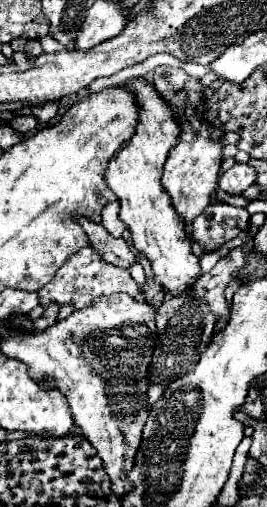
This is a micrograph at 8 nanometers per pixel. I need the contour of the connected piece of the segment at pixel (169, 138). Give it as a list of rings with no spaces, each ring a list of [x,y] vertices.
[[[129,78],[127,82],[123,82],[123,86],[137,100],[139,120],[131,140],[127,140],[119,148],[115,158],[109,160],[105,170],[105,182],[115,192],[121,204],[119,216],[131,232],[133,246],[149,258],[155,282],[169,290],[171,296],[177,296],[191,288],[191,284],[199,276],[199,258],[193,256],[191,242],[185,238],[187,232],[183,220],[177,220],[177,214],[171,208],[171,200],[159,184],[167,152],[175,146],[175,140],[179,138],[179,120],[175,120],[173,108],[167,106],[167,100],[161,98],[161,94],[147,78]]]

